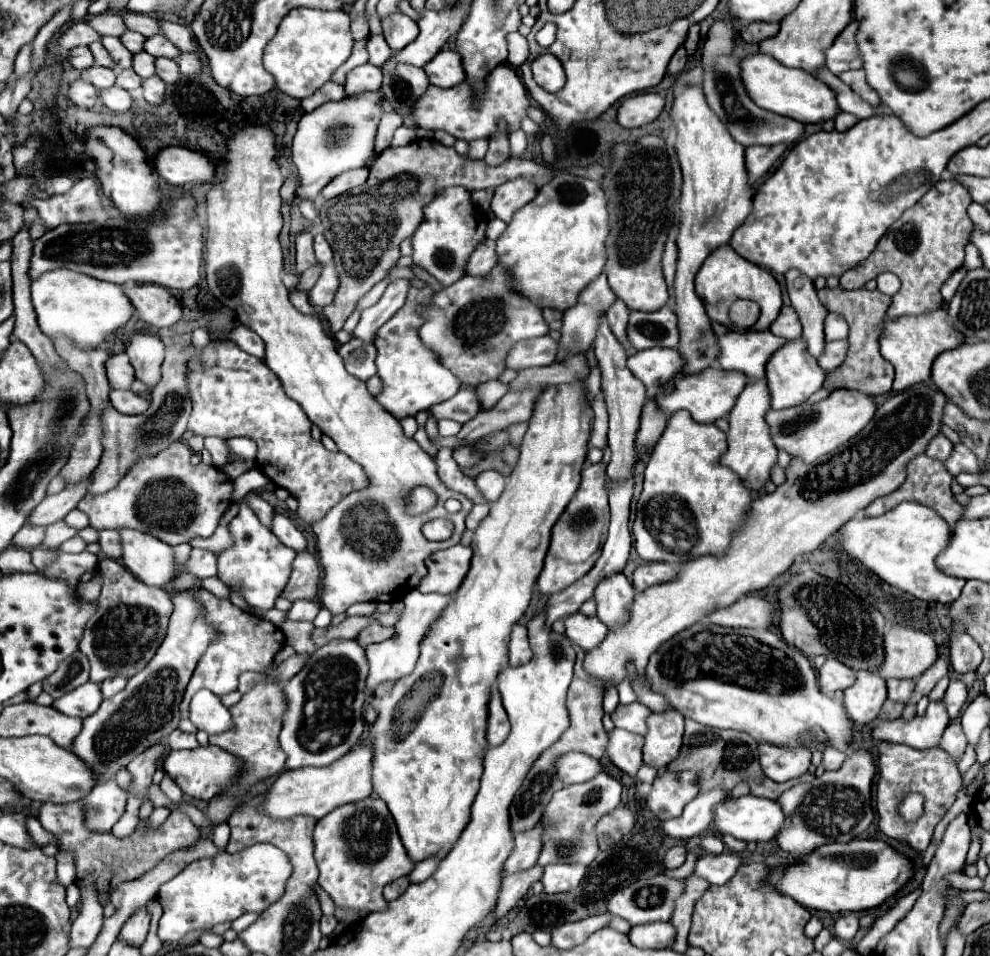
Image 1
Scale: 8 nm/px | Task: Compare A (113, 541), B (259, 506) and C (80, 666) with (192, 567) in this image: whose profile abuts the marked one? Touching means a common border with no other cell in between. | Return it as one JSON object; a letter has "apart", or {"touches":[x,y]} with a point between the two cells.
{"A":"apart","B":"apart","C":"apart"}

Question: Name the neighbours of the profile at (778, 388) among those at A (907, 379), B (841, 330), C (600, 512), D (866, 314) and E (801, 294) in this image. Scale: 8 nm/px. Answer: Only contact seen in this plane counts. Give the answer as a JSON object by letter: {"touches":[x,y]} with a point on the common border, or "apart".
{"A":"apart","B":"apart","C":"apart","D":{"touches":[824,380]},"E":{"touches":[806,349]}}

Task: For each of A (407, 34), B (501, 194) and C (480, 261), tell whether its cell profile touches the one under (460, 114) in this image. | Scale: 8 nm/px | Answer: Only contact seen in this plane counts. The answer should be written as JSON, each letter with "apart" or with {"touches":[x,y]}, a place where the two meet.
{"A":"apart","B":"apart","C":"apart"}

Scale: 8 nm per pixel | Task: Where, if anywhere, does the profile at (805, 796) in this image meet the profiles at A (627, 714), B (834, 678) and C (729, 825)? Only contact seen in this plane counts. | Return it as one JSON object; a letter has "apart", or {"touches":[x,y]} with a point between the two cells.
{"A":"apart","B":"apart","C":{"touches":[784,820]}}

